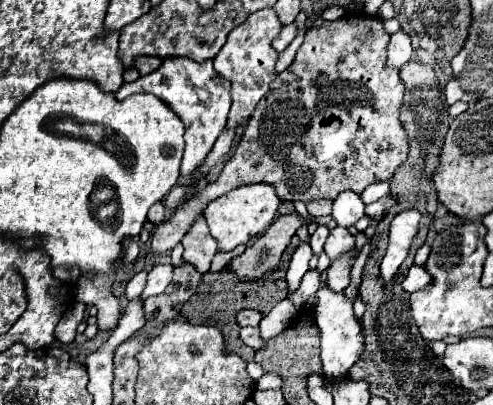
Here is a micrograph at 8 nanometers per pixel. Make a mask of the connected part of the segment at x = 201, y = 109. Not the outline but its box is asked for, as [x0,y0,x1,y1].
[114,58,230,176]

